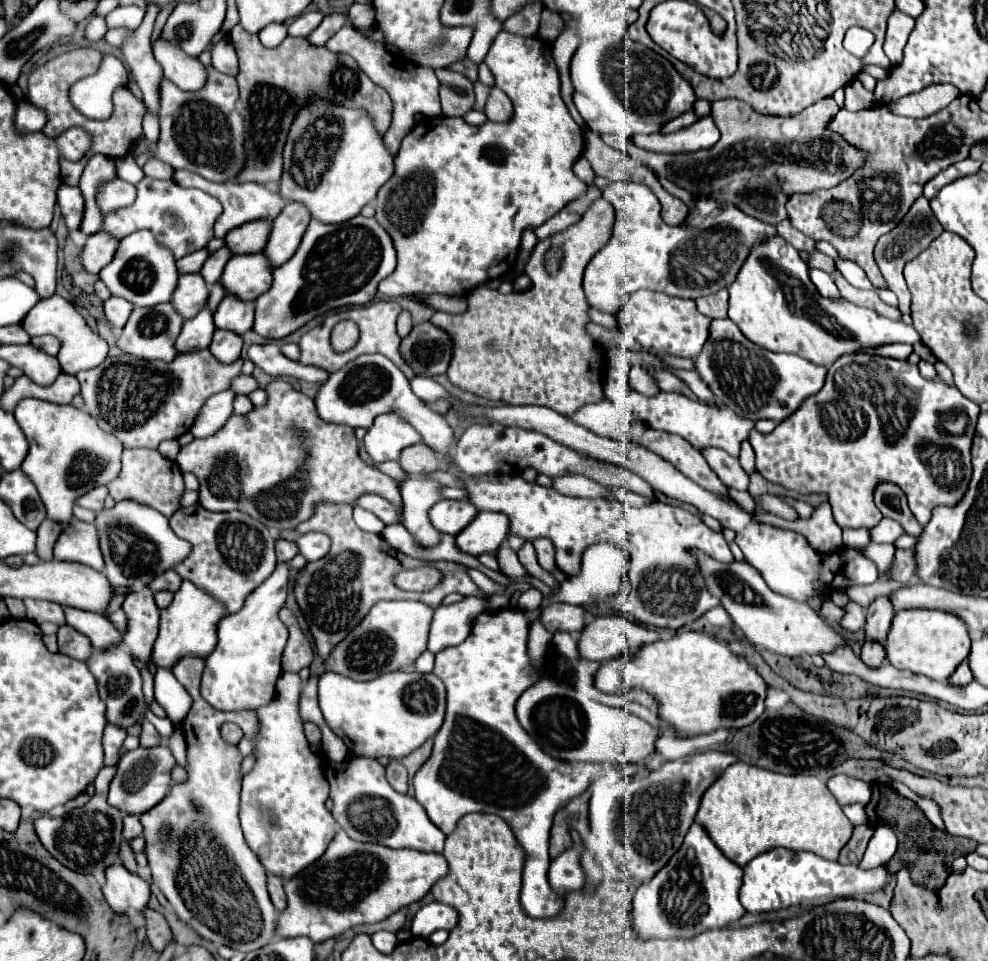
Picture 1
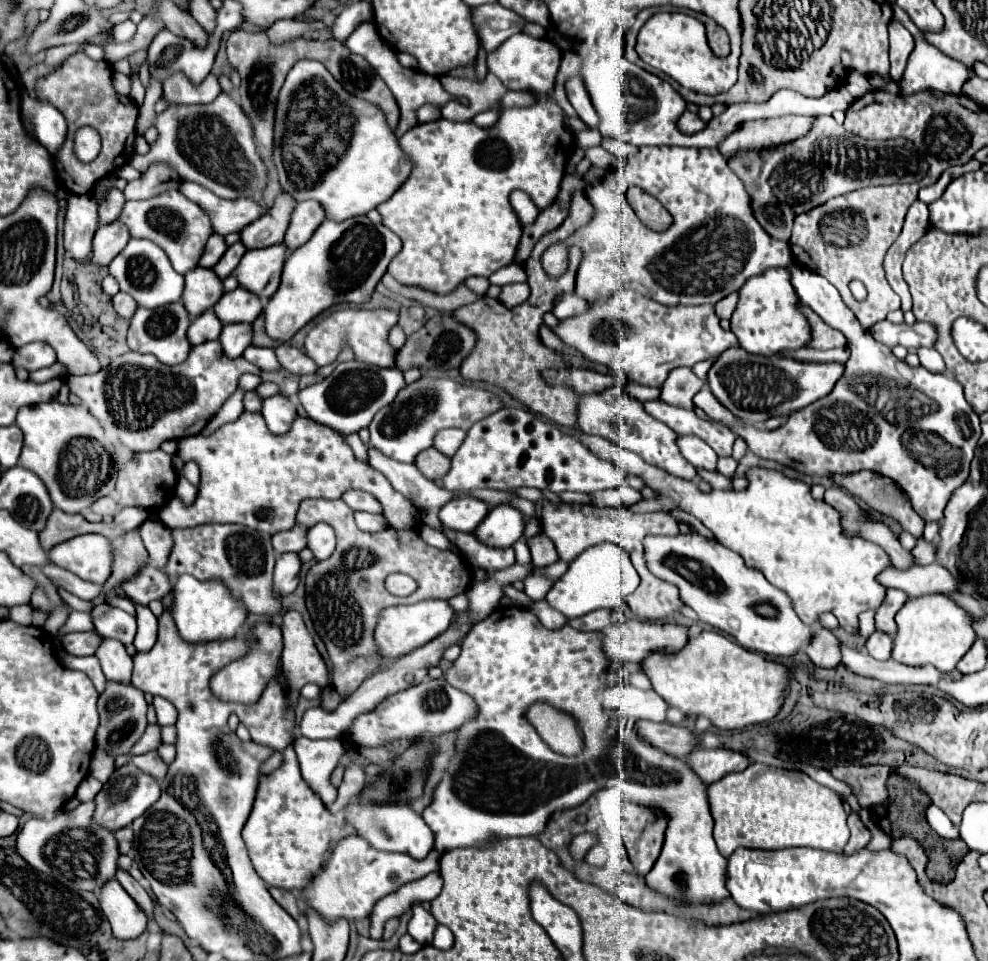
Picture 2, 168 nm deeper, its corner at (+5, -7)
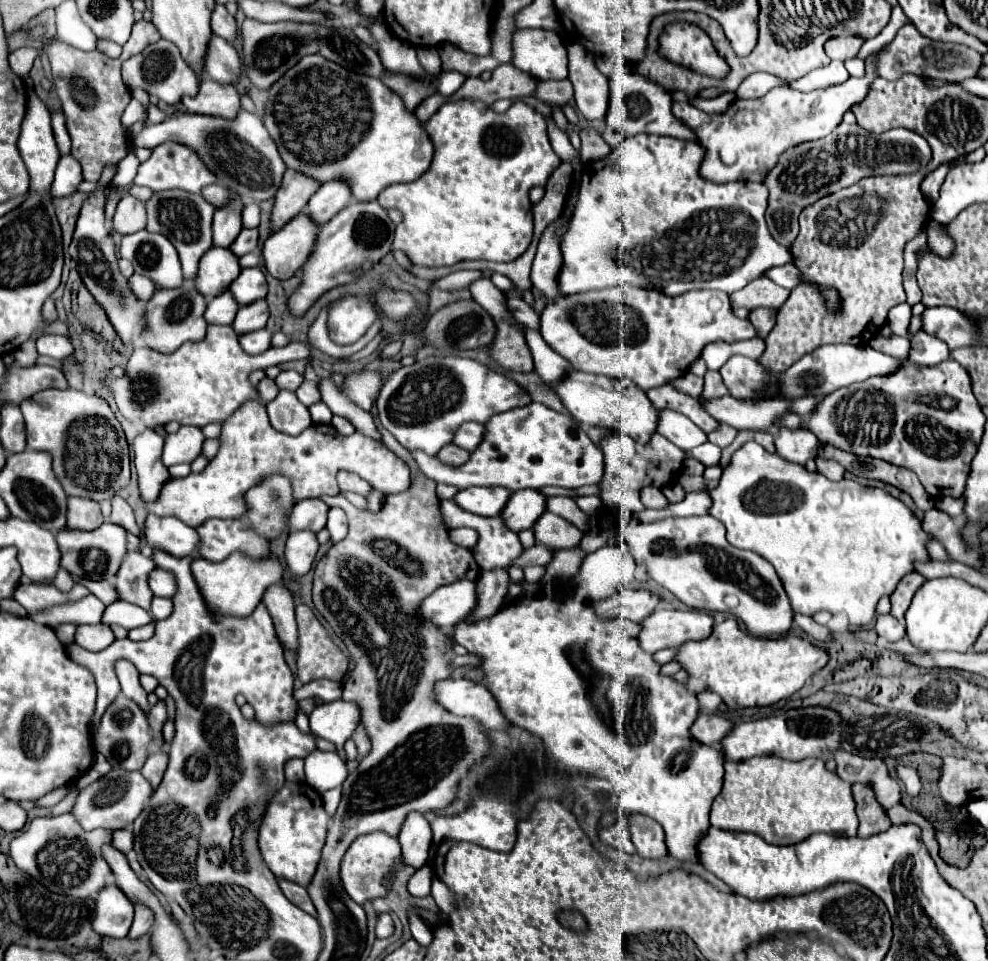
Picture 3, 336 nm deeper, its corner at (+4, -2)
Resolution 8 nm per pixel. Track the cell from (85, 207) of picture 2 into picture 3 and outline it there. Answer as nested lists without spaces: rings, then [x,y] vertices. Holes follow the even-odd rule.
[[[117,164],[107,165],[103,170],[100,178],[100,184],[95,191],[89,193],[89,197],[83,201],[83,207],[79,211],[77,217],[77,225],[75,225],[75,233],[73,233],[73,241],[69,245],[69,255],[71,259],[77,263],[77,271],[83,277],[83,283],[87,285],[89,293],[97,299],[97,303],[105,309],[109,321],[113,323],[113,327],[117,329],[117,333],[121,335],[121,339],[125,343],[133,341],[135,337],[141,335],[143,331],[143,305],[135,299],[135,295],[129,291],[127,287],[127,279],[121,277],[119,267],[117,267],[117,255],[115,255],[115,245],[113,239],[109,237],[109,229],[105,225],[105,185],[112,181],[117,172]]]

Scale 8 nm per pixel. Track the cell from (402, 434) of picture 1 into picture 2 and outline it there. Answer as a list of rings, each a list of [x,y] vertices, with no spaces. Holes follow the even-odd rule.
[[[422,376],[418,382],[406,384],[400,390],[400,394],[394,398],[394,402],[384,406],[374,416],[374,420],[370,422],[370,444],[376,446],[386,456],[398,460],[398,462],[410,462],[412,464],[422,450],[428,450],[434,444],[434,436],[436,436],[438,430],[444,430],[444,428],[468,430],[474,422],[494,414],[500,408],[504,408],[500,398],[494,396],[492,392],[484,390],[484,388],[474,388],[474,386],[468,386],[464,382],[456,382],[456,380],[448,378],[448,376]]]

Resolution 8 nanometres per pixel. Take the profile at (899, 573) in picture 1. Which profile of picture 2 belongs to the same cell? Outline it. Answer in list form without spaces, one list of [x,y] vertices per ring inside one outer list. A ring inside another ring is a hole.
[[[918,538],[918,546],[912,550],[914,558],[918,558],[918,566],[924,566],[924,564],[932,564],[936,562],[936,544],[932,542],[926,542],[924,538]]]

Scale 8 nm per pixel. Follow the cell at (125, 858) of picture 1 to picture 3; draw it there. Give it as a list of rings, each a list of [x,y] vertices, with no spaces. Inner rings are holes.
[[[135,905],[135,921],[133,921],[133,927],[129,931],[129,937],[135,939],[135,937],[141,937],[145,935],[147,931],[151,931],[151,925],[155,923],[155,917],[151,913],[151,909],[147,909],[145,905]]]

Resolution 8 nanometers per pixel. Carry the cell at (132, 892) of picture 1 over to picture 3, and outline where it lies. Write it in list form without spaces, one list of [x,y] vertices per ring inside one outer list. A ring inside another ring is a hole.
[[[117,885],[103,887],[97,895],[93,929],[105,937],[123,939],[131,929],[131,921],[133,903],[129,901],[129,897]]]

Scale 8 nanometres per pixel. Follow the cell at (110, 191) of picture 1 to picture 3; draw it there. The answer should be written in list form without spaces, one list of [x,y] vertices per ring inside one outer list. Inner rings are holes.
[[[163,143],[153,149],[151,157],[139,165],[135,181],[141,187],[149,187],[153,191],[163,191],[163,189],[183,189],[191,193],[199,193],[205,185],[215,183],[215,175],[205,169],[205,165],[199,161],[199,157],[185,145],[179,143]]]

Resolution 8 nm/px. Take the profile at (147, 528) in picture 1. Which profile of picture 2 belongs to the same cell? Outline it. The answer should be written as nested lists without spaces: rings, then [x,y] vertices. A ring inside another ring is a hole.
[[[136,530],[126,532],[124,544],[114,548],[114,570],[104,584],[104,590],[118,586],[126,578],[132,578],[134,572],[138,572],[144,564],[148,564],[148,554],[146,554],[146,548],[142,546],[138,532]]]

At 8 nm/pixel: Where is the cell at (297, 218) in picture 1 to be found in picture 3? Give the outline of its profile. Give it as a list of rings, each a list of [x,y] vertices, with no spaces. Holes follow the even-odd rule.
[[[327,181],[327,185],[321,185],[309,199],[305,213],[309,213],[309,217],[317,221],[317,225],[323,225],[333,215],[337,215],[349,201],[351,191],[345,181]]]

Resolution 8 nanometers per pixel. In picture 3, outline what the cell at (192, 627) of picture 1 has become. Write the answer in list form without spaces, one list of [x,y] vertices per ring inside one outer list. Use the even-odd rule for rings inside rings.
[[[233,553],[225,561],[211,563],[205,559],[195,559],[191,563],[193,579],[199,587],[199,593],[207,605],[207,609],[213,615],[221,617],[247,617],[255,611],[255,607],[261,601],[263,591],[273,585],[275,581],[281,581],[283,577],[283,565],[275,559],[275,555],[269,555],[263,561],[251,561],[243,557],[243,553]]]

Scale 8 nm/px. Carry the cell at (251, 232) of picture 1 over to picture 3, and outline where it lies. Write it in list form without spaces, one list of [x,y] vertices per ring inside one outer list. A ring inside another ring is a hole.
[[[287,169],[283,175],[283,181],[281,181],[281,187],[275,195],[275,203],[273,203],[271,233],[281,229],[293,217],[297,217],[305,209],[309,197],[317,189],[319,189],[319,183],[315,179]]]

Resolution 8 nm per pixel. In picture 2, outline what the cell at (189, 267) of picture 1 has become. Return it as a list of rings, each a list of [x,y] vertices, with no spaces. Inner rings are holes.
[[[212,234],[210,238],[208,238],[208,244],[206,244],[206,250],[204,250],[204,256],[200,258],[200,266],[204,266],[204,268],[214,268],[216,266],[216,262],[222,258],[222,254],[226,252],[226,242],[224,242],[224,236],[220,236],[220,234]]]

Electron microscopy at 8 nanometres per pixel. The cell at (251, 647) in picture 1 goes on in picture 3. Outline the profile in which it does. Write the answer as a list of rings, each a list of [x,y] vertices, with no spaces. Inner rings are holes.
[[[311,531],[289,533],[285,545],[285,567],[291,573],[291,577],[303,577],[311,569],[317,549],[319,543],[315,539],[315,533]]]

